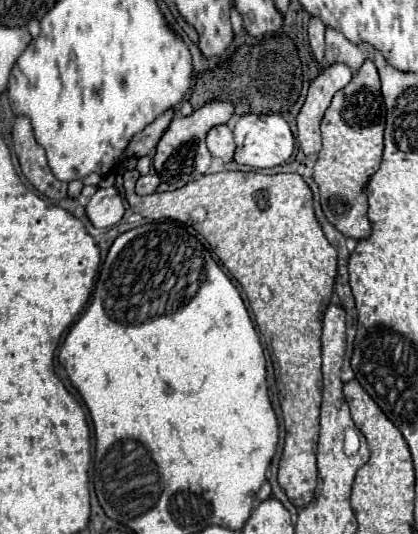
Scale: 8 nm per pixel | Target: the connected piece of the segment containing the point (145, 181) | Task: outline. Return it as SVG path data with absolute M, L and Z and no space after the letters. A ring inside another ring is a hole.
M147 174L147 176L141 176L137 180L137 192L143 196L143 194L153 194L157 190L157 186L161 184L161 178L157 174Z

